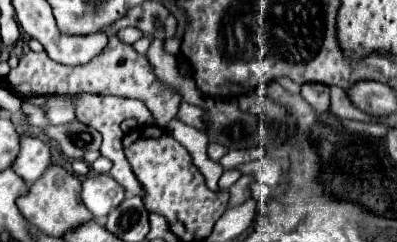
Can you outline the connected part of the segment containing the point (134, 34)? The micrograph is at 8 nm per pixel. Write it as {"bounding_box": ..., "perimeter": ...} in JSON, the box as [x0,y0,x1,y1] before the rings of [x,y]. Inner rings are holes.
{"bounding_box":[117,27,143,45],"perimeter":[[[126,27],[121,29],[117,33],[117,36],[122,42],[132,45],[143,37],[143,33],[136,27]]]}

